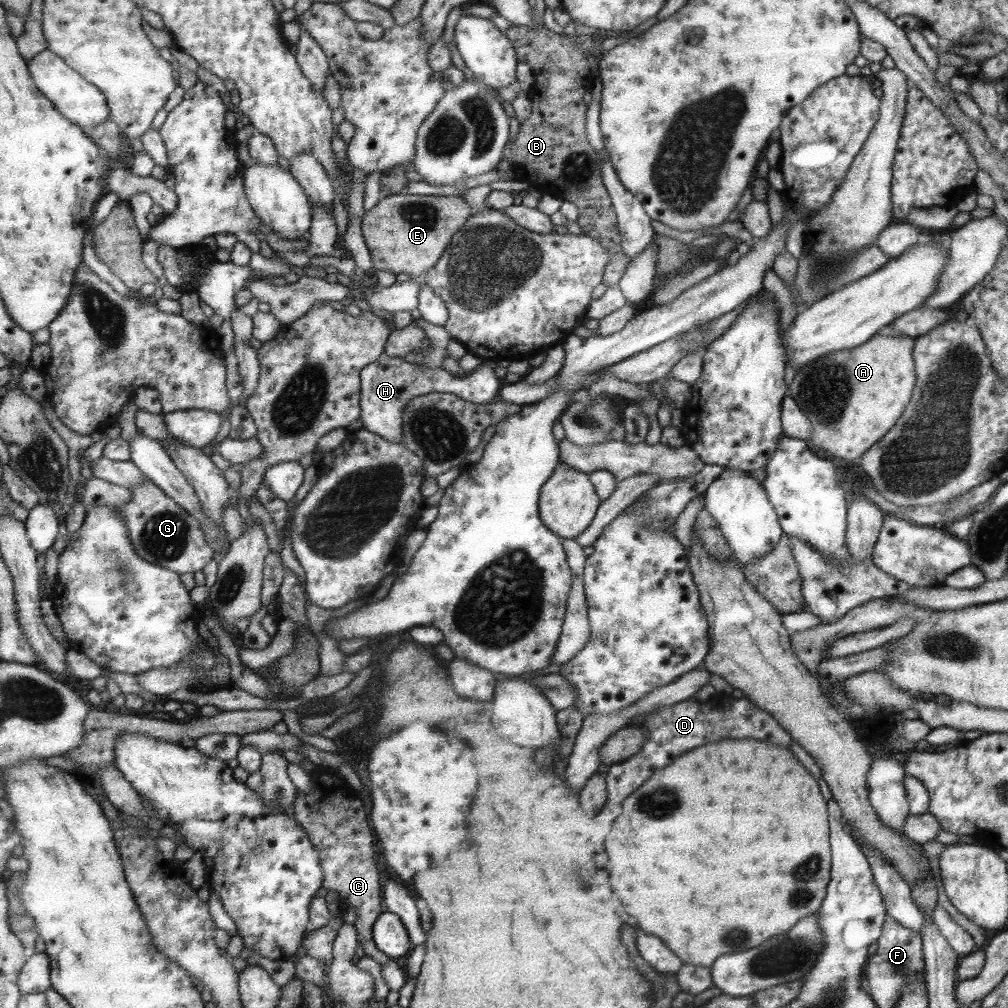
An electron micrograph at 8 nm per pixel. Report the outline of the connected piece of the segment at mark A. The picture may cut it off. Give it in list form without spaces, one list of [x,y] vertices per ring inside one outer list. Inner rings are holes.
[[[881,332],[860,346],[811,360],[795,370],[787,386],[787,395],[811,422],[807,444],[823,456],[857,460],[895,424],[913,395],[917,382],[914,340]]]

